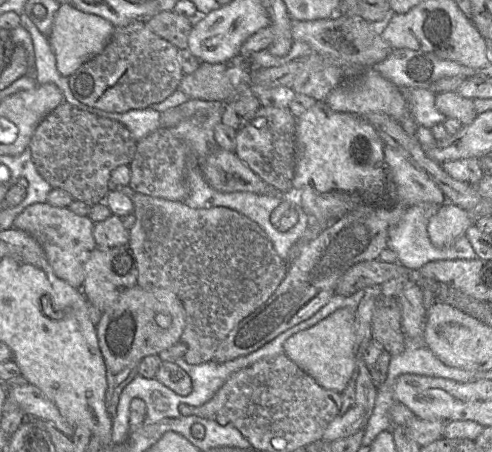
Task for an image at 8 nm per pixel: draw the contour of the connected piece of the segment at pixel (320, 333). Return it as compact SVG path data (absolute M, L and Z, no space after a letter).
M338 309L312 327L290 336L284 343L284 353L321 387L342 393L355 369L355 322L355 309Z

